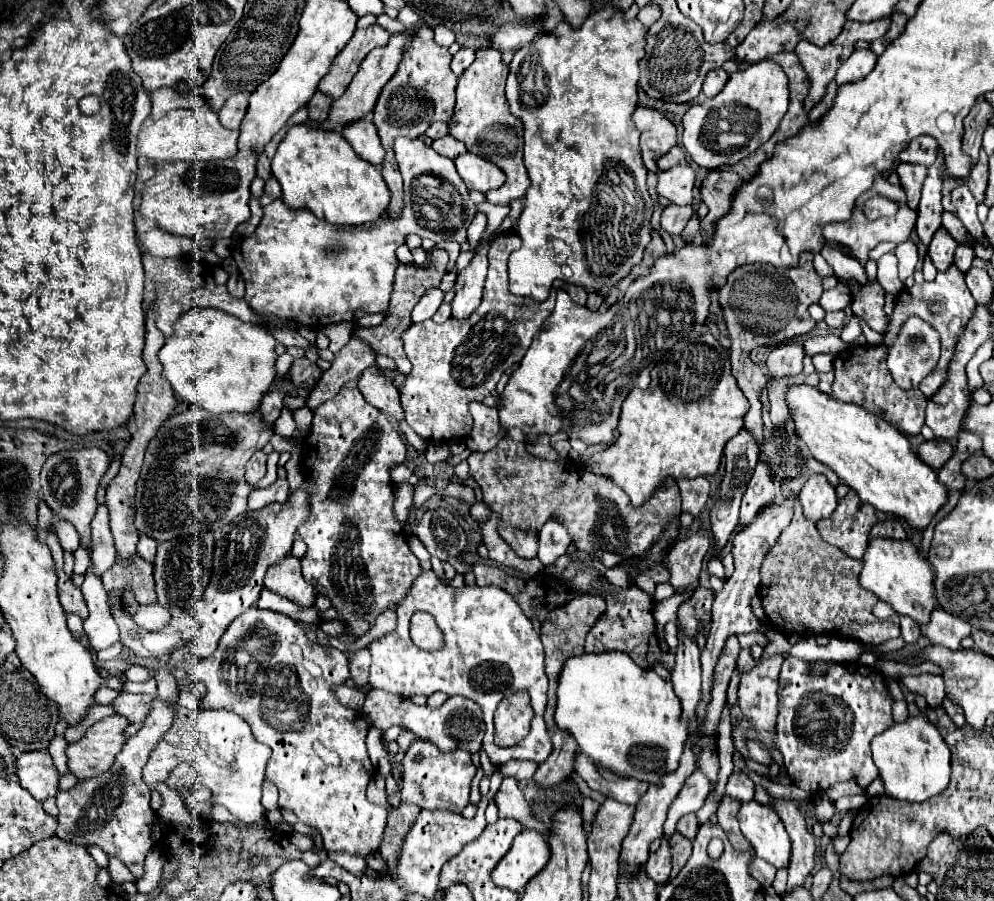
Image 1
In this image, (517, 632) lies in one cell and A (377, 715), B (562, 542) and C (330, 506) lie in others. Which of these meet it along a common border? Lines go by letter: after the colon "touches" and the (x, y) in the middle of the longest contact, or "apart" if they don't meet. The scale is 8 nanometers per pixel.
A: touches (470, 699)
B: apart
C: touches (410, 590)

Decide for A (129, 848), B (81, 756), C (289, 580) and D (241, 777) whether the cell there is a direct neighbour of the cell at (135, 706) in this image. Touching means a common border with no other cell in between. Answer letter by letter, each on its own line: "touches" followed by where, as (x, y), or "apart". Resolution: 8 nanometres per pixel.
A: touches (150, 709)
B: touches (123, 716)
C: apart
D: apart

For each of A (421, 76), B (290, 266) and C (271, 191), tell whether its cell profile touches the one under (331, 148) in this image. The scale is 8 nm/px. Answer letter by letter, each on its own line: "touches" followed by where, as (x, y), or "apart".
A: touches (382, 162)
B: touches (324, 219)
C: touches (279, 185)

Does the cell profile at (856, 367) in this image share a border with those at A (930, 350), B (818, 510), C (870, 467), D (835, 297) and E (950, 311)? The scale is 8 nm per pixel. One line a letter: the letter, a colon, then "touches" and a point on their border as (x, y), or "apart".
A: touches (892, 376)
B: apart
C: touches (870, 411)
D: apart
E: touches (922, 392)

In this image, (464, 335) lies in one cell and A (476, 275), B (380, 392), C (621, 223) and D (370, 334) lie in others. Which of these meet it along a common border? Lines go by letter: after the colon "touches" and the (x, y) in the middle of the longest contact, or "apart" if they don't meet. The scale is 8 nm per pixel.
A: touches (483, 285)
B: touches (402, 404)
C: touches (508, 275)
D: touches (403, 349)

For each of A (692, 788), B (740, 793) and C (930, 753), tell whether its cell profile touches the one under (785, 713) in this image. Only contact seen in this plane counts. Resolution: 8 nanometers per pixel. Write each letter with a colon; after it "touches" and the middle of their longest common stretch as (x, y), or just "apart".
A: apart
B: apart
C: touches (871, 751)

